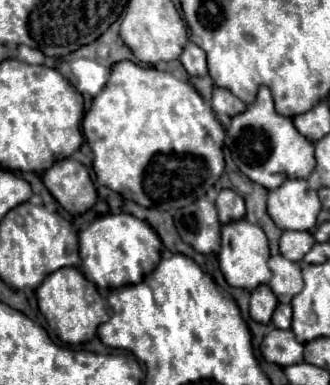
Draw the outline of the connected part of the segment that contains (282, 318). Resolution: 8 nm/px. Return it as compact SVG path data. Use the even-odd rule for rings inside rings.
M278 305L272 315L272 325L278 329L290 329L292 323L292 307L290 305Z

